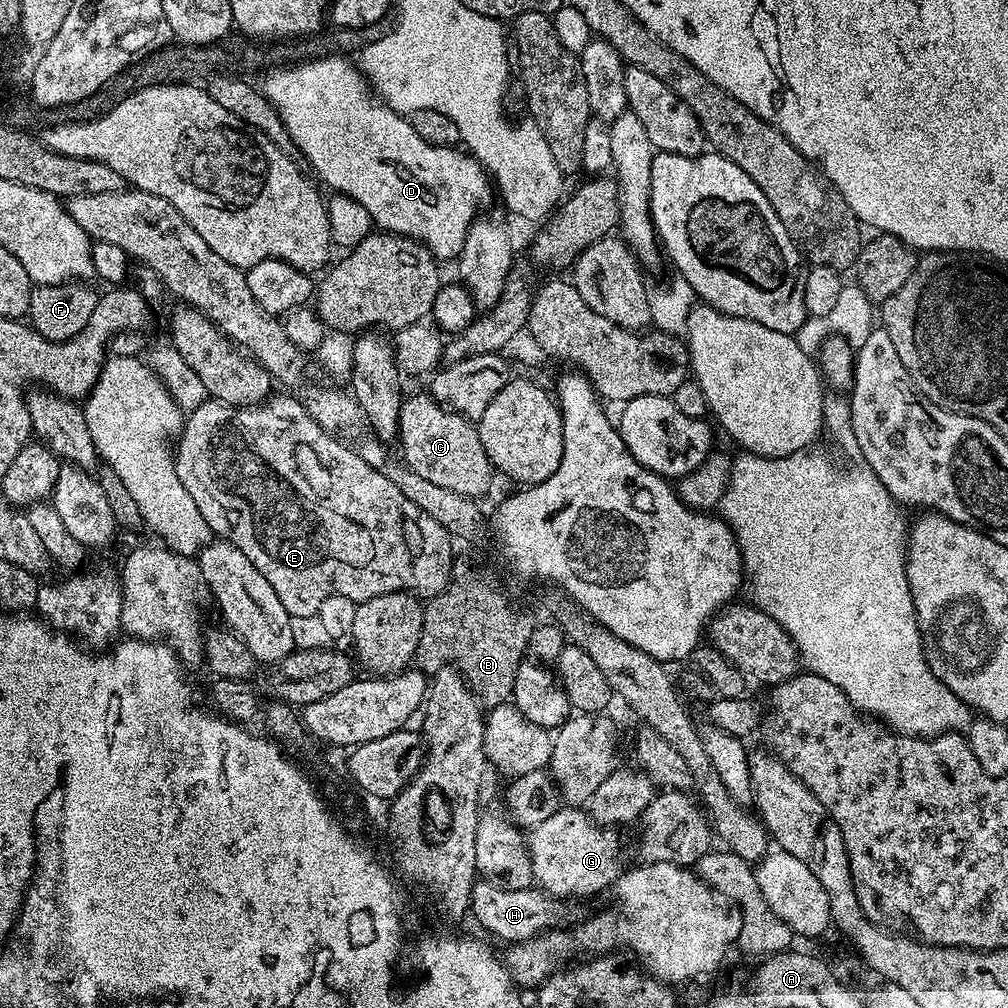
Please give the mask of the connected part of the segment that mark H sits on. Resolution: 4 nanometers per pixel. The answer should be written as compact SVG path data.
M477 879L472 885L470 916L473 916L486 931L500 940L508 940L509 945L519 944L551 930L564 930L571 920L583 922L588 919L590 909L587 903L573 902L568 898L549 896L539 887L531 886L520 890L506 890L502 886L491 885L484 879Z

